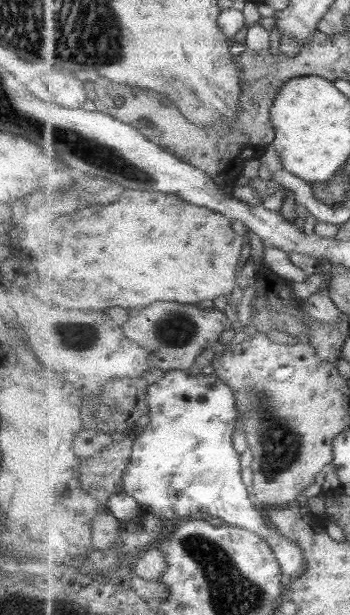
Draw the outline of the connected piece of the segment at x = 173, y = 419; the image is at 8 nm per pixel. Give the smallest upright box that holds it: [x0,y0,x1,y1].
[123,370,306,578]

